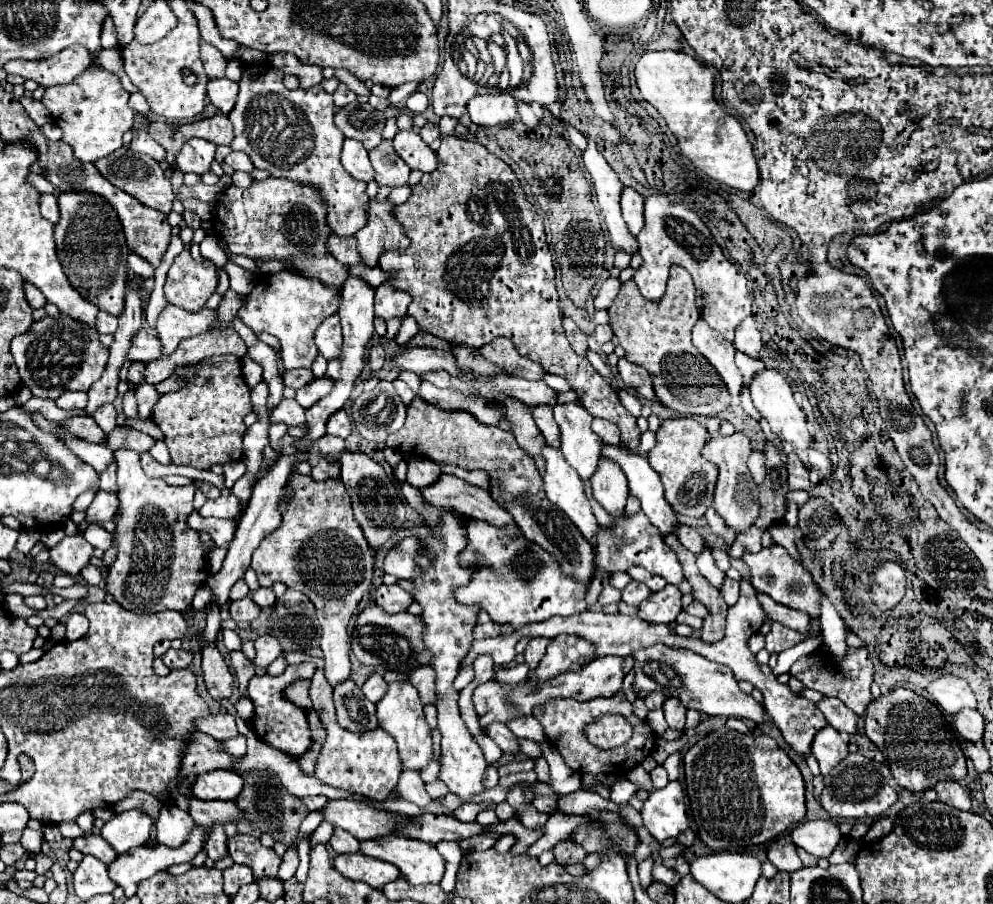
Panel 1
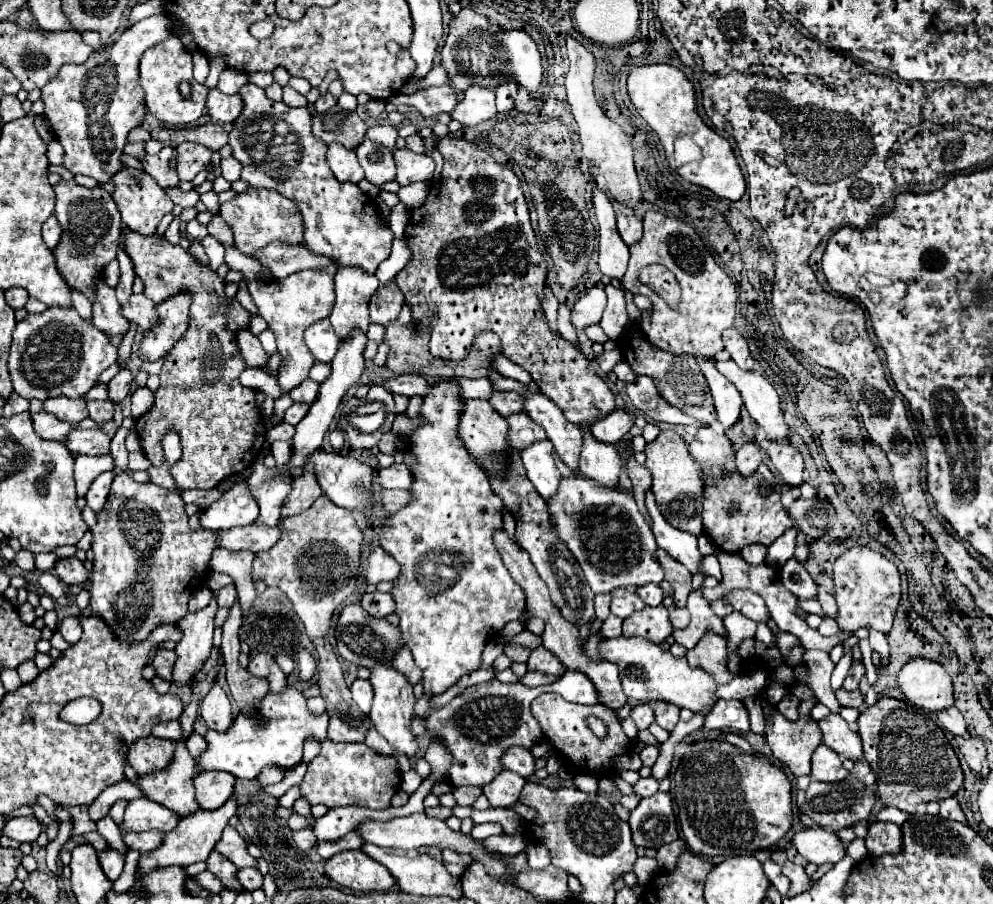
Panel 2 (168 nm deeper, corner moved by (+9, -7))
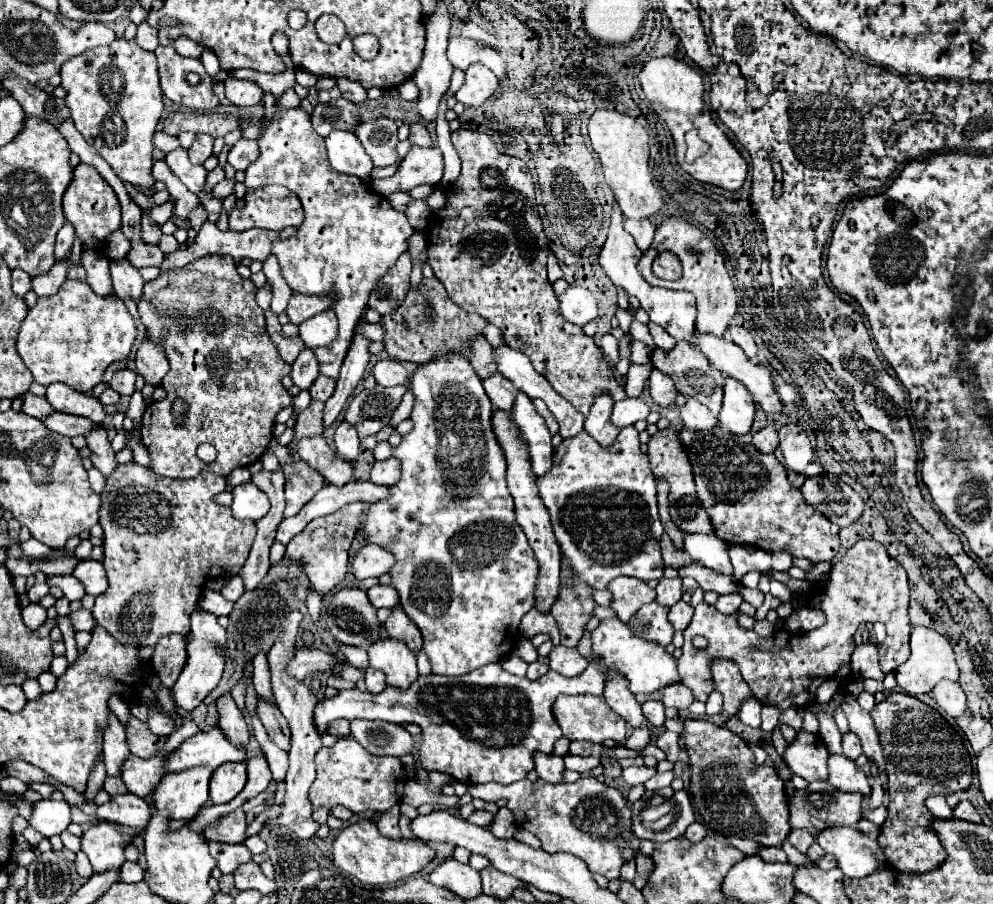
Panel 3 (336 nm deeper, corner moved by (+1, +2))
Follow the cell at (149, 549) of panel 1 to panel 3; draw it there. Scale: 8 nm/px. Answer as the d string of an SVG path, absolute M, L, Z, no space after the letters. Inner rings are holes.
M134 461L118 463L118 467L106 479L106 487L102 491L100 525L104 529L104 567L110 589L96 597L92 615L96 623L104 627L118 643L152 647L156 639L164 635L186 635L190 631L190 615L198 605L202 585L212 575L240 575L256 537L256 523L250 519L234 519L230 507L222 507L214 501L214 495L222 493L224 489L226 477L210 471L202 471L192 479L170 479L156 475L148 467Z

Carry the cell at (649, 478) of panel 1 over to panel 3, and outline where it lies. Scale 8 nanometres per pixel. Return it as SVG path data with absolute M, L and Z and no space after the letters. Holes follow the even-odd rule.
M714 533L686 535L684 551L694 559L694 563L704 565L724 575L732 575L732 565L730 565L726 543L720 537L716 537Z

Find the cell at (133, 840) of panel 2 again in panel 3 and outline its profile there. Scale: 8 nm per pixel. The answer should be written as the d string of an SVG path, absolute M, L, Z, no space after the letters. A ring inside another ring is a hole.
M132 793L112 795L110 801L100 805L96 811L98 821L112 821L130 827L148 827L146 823L150 817L152 813L148 811L148 801Z

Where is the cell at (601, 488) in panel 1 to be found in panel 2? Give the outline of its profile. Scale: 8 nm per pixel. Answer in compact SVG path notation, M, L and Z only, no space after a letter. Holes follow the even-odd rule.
M584 432L584 446L580 454L578 472L600 486L616 486L620 468L622 464L616 446L600 444L598 440L594 440L594 436L590 436L590 432Z

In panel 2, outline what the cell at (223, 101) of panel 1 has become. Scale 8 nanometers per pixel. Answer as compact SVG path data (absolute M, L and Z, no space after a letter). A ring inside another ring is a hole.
M218 88L208 90L208 100L206 100L206 108L208 108L208 116L220 124L228 124L234 122L236 116L240 114L242 108L242 100L238 94L228 96L222 94Z

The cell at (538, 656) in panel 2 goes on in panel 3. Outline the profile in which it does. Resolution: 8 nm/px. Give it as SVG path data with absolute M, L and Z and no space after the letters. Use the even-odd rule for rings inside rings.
M558 645L558 647L552 649L548 659L550 659L550 669L558 671L564 677L568 677L568 675L580 675L588 667L588 661L574 647Z

